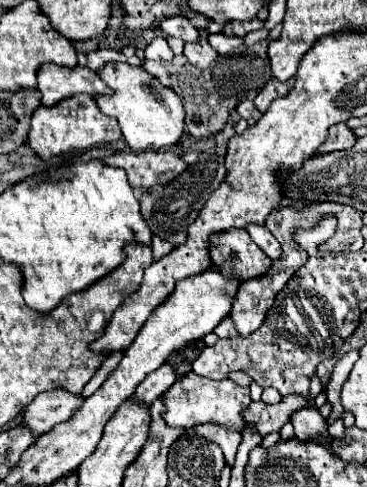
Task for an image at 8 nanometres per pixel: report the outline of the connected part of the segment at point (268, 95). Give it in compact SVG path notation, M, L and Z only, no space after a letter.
M270 79L268 85L266 85L266 87L256 95L256 99L254 99L256 109L258 109L260 113L264 113L266 107L268 107L274 99L288 95L290 89L292 89L292 85L294 85L294 79L290 79L290 81L286 81L286 83L280 83L278 79Z

